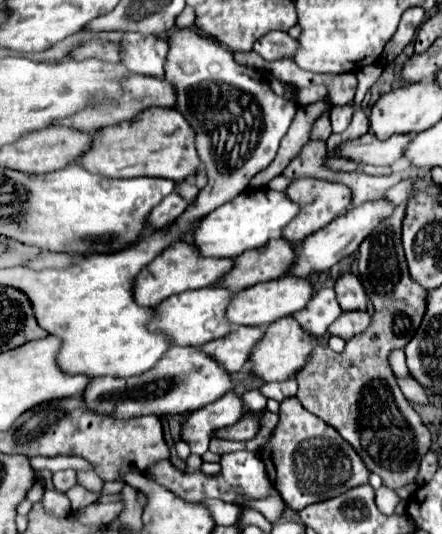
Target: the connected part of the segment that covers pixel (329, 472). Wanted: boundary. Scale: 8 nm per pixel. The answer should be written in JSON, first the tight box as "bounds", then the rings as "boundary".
{"bounds":[259,398,369,512],"boundary":[[[297,398],[281,402],[279,424],[275,426],[271,442],[267,442],[267,448],[263,448],[259,456],[265,462],[267,476],[279,490],[283,502],[295,512],[301,512],[309,504],[329,500],[331,496],[341,496],[351,488],[367,484],[369,476],[369,470],[353,446],[347,444],[333,426],[307,412]]]}

